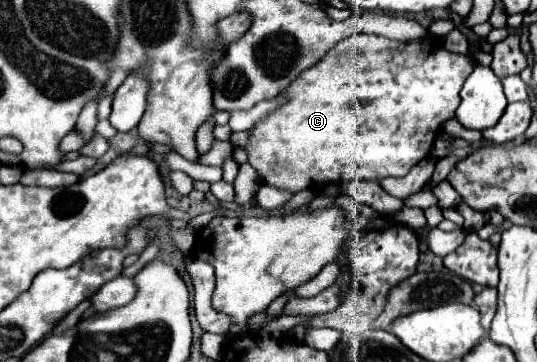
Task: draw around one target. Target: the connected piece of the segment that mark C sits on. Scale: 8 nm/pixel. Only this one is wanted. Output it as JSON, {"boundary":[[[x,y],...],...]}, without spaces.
{"boundary":[[[350,35],[330,49],[314,67],[302,71],[298,81],[282,93],[286,101],[248,131],[250,141],[244,147],[248,163],[266,185],[290,193],[322,183],[404,177],[430,153],[442,123],[454,117],[462,83],[472,69],[474,61],[470,57],[452,53],[438,41],[426,37],[394,41],[380,35]]]}

